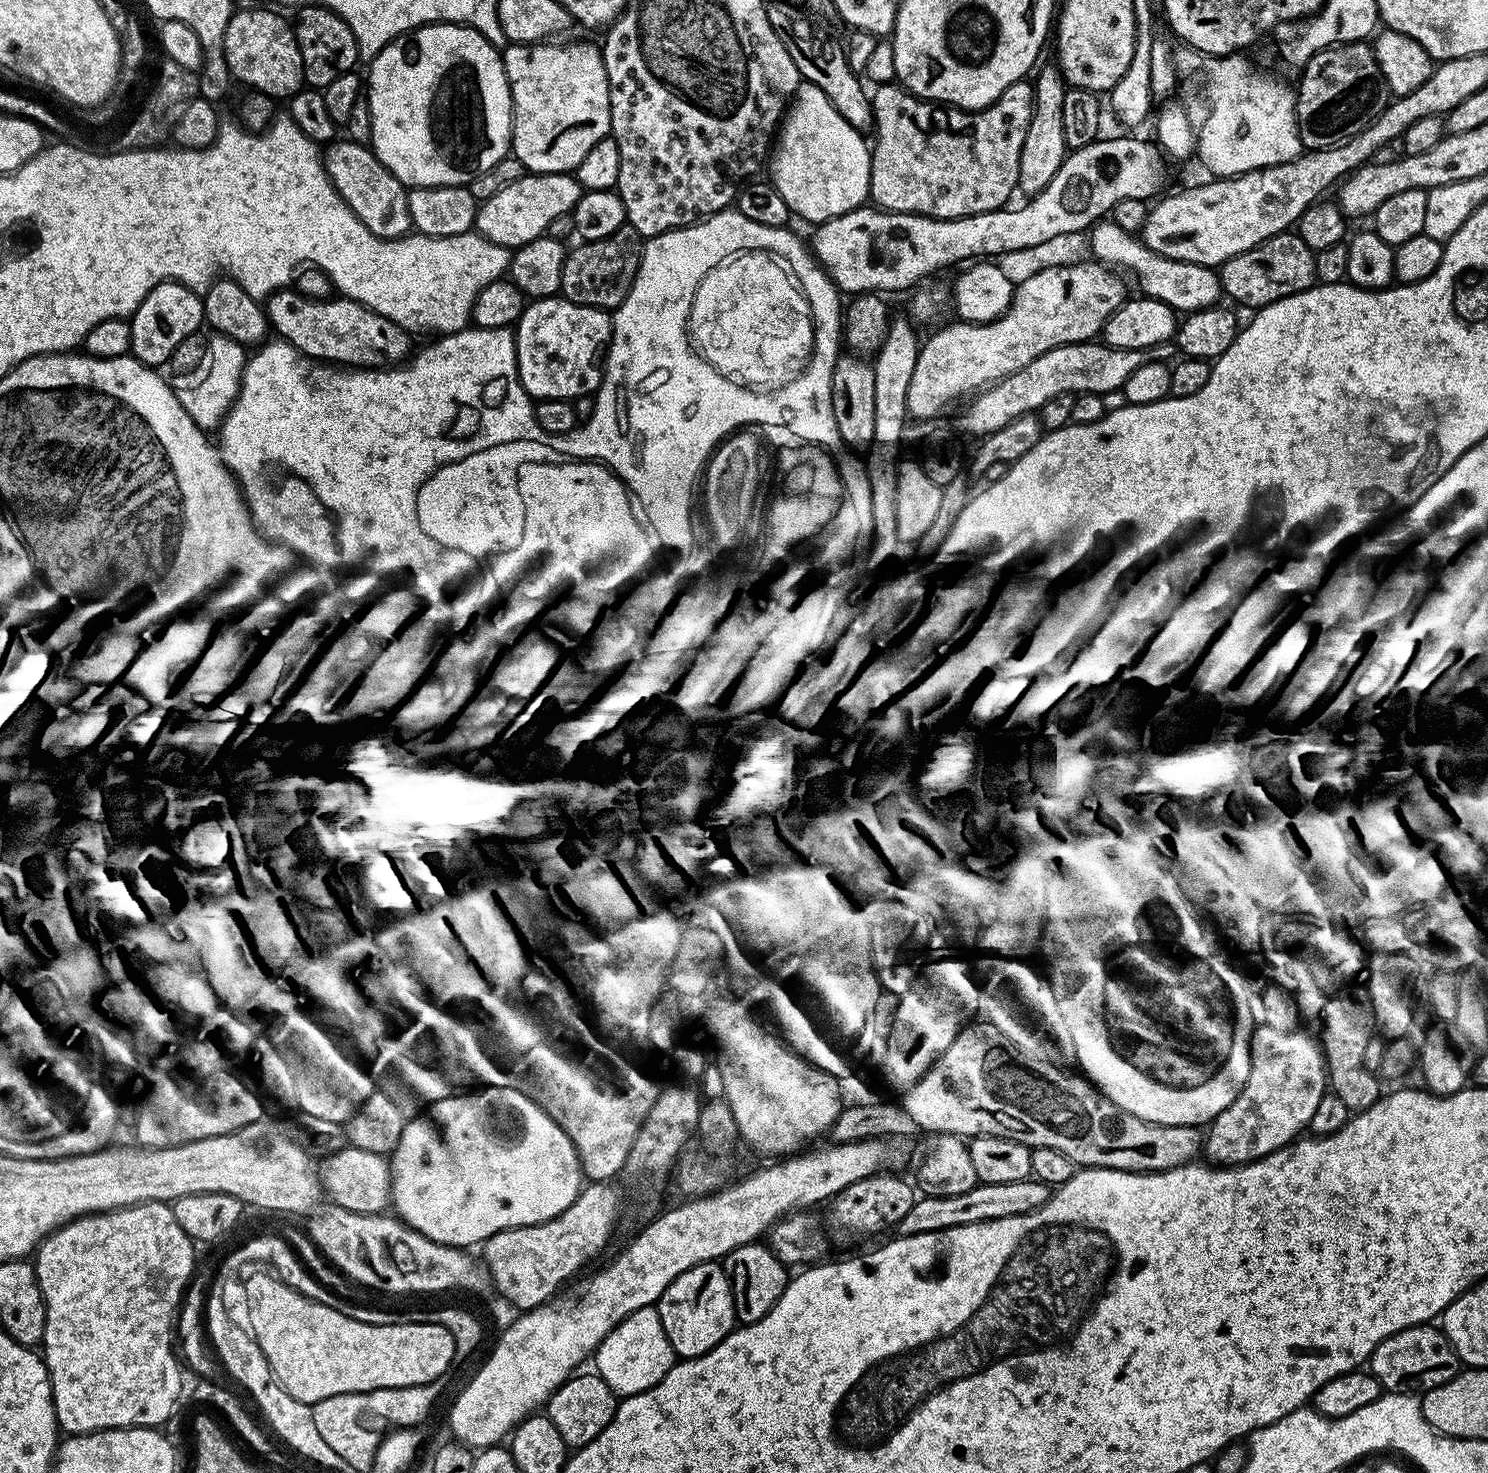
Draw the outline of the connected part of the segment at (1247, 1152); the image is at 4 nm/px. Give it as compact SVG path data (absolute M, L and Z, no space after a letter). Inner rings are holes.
M1260 1026L1253 1031L1252 1034L1252 1065L1250 1066L1250 1074L1244 1083L1244 1089L1238 1094L1238 1098L1234 1098L1234 1102L1230 1102L1230 1106L1226 1106L1226 1110L1222 1110L1222 1114L1218 1114L1216 1119L1211 1121L1210 1127L1206 1132L1206 1139L1202 1144L1202 1152L1213 1165L1216 1166L1235 1166L1237 1164L1249 1164L1252 1160L1260 1160L1264 1156L1269 1156L1274 1150L1285 1148L1291 1144L1293 1140L1301 1135L1303 1128L1307 1129L1311 1125L1314 1118L1314 1110L1318 1110L1318 1102L1322 1102L1326 1091L1326 1065L1324 1063L1324 1049L1321 1041L1316 1040L1310 1033L1305 1030L1276 1030L1267 1026Z

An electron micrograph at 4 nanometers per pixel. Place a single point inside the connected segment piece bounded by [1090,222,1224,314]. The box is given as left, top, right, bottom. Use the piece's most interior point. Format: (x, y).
(1188, 287)

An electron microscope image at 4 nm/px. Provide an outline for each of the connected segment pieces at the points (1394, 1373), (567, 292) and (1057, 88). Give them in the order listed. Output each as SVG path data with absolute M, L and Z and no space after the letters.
M1432 1322L1415 1324L1383 1340L1372 1352L1371 1364L1370 1373L1388 1394L1423 1394L1434 1386L1442 1386L1442 1382L1450 1382L1462 1370L1454 1346Z
M627 226L606 238L577 243L577 248L567 253L562 266L559 295L565 300L590 306L614 310L630 294L634 278L638 274L640 255L644 240L638 230Z
M1041 67L1035 73L1036 80L1034 79L1032 84L1032 93L1034 94L1032 117L1030 118L1030 126L1026 130L1026 138L1022 142L1022 158L1018 158L1018 182L1016 186L1021 193L1024 191L1025 197L1028 198L1037 196L1042 190L1046 190L1046 186L1050 186L1050 178L1054 178L1054 174L1058 174L1058 166L1062 166L1064 157L1070 151L1066 146L1066 138L1062 134L1062 98L1066 91L1066 85L1059 67L1051 67L1044 69Z

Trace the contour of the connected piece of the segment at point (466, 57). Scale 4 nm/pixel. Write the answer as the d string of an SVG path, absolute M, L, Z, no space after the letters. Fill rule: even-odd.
M425 24L423 28L416 28L412 32L405 32L396 40L391 40L386 47L371 57L372 65L366 76L366 99L370 106L370 122L372 123L372 139L370 147L376 157L382 161L398 179L406 186L414 188L437 188L438 186L471 185L472 179L481 176L494 162L509 155L512 143L512 95L506 78L504 61L501 53L482 33L474 31L462 24Z

